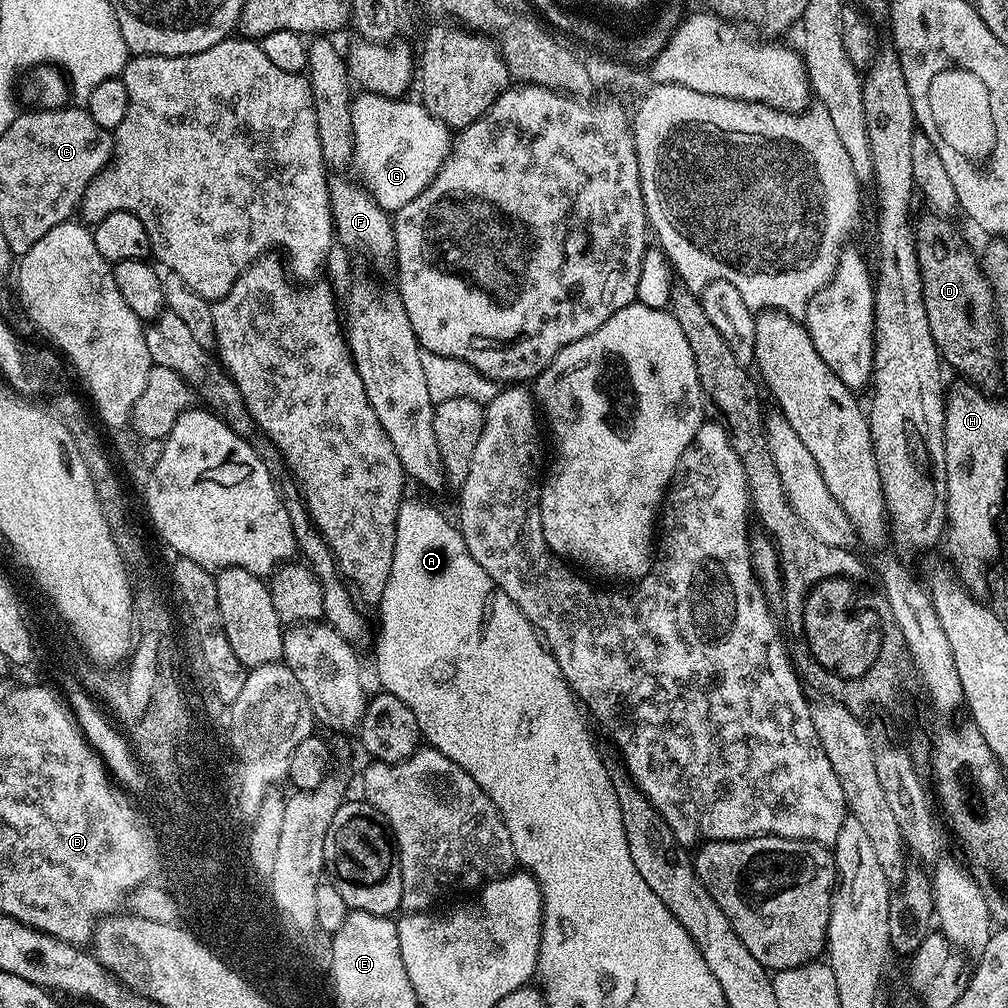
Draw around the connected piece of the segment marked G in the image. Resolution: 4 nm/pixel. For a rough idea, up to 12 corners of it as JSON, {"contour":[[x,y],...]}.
{"contour":[[361,91],[354,168],[390,214],[418,198],[453,133],[423,103]]}

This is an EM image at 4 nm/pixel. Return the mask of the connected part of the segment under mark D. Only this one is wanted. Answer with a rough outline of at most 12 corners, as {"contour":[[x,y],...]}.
{"contour":[[948,222],[914,224],[941,359],[983,391],[1000,380],[983,267]]}

